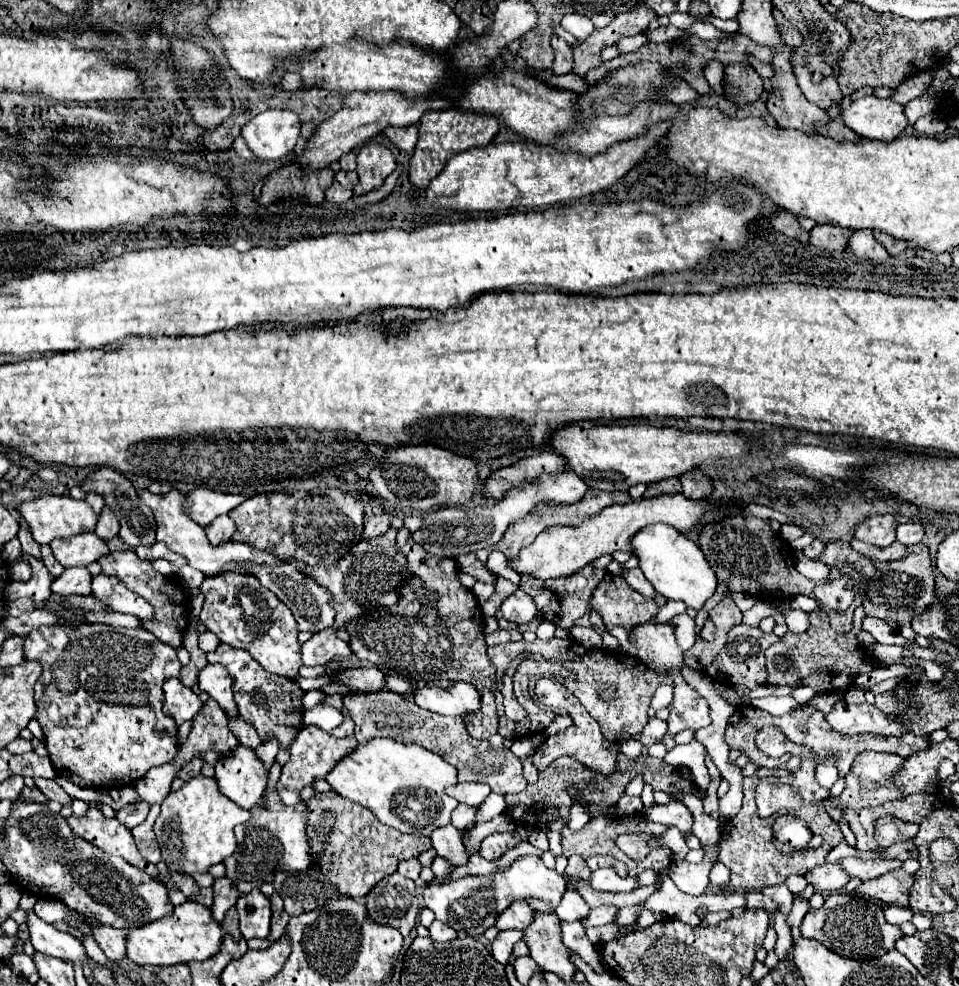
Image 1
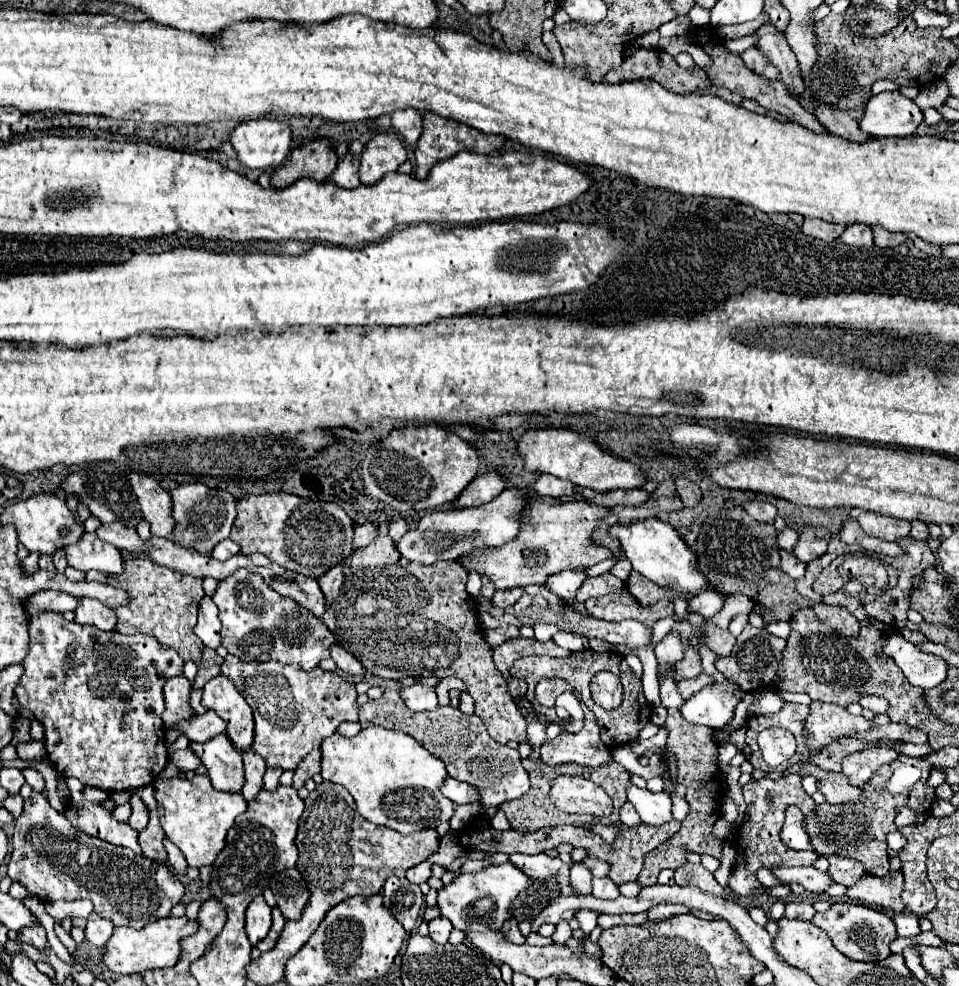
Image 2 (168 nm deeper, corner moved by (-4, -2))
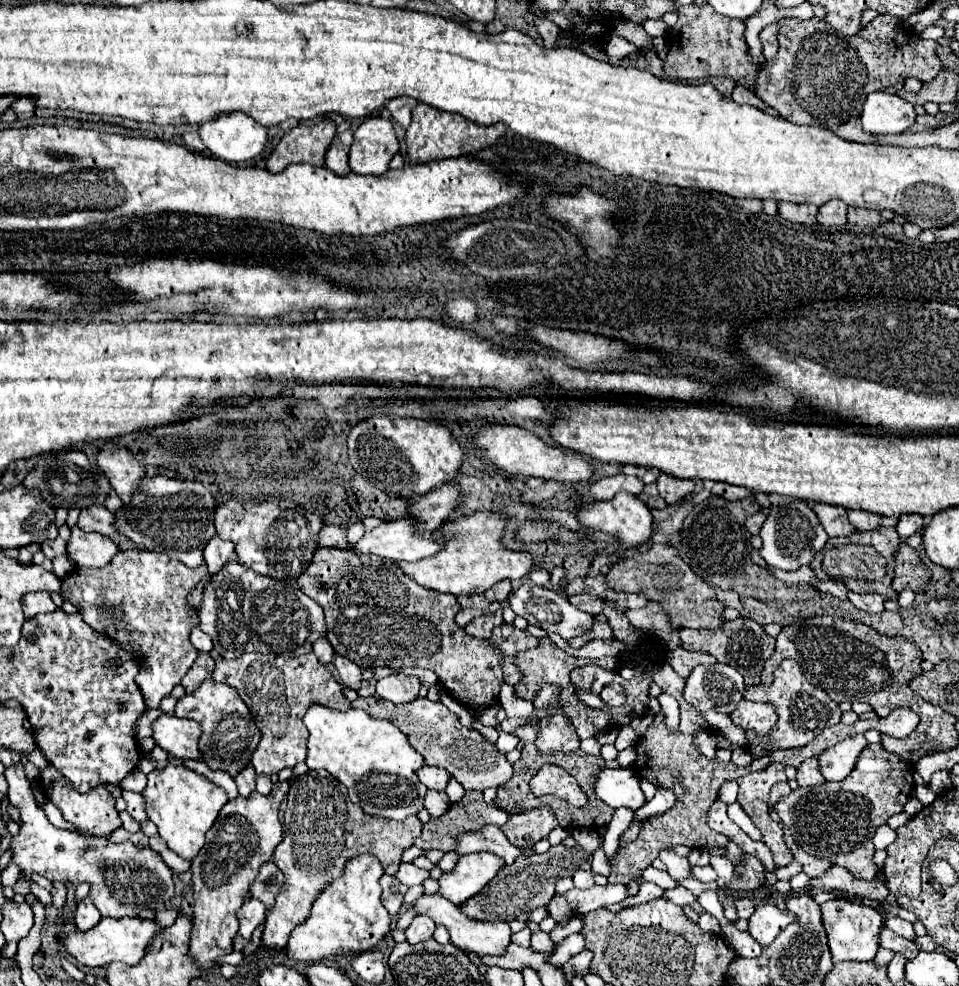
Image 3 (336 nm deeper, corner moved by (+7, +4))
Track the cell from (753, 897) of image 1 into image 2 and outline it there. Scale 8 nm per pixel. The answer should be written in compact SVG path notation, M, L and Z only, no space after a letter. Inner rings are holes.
M798 902L798 904L786 904L786 916L814 916L816 910L810 902Z

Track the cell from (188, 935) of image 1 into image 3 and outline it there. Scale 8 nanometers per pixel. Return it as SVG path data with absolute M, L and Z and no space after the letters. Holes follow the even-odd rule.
M101 918L99 924L87 932L73 932L69 936L65 936L65 948L67 952L83 966L105 966L111 962L123 962L123 964L137 964L153 936L159 932L159 924L155 920L143 920L143 918L121 918L121 920L113 920L113 918Z

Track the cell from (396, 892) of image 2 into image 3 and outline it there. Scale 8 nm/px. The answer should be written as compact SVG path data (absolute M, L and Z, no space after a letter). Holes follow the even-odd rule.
M383 874L379 882L381 882L381 888L383 888L383 894L381 894L383 906L387 908L387 912L391 916L397 916L401 906L403 906L403 896L407 892L407 886L401 884L395 876L389 876L389 874Z

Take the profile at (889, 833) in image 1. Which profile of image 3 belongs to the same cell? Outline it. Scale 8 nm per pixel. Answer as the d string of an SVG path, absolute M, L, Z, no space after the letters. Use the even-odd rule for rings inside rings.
M869 744L845 780L797 788L787 798L779 800L775 810L803 850L847 868L857 878L873 880L877 866L873 862L875 846L871 838L889 816L903 812L913 786L911 768L901 762L897 754L887 752L881 744Z

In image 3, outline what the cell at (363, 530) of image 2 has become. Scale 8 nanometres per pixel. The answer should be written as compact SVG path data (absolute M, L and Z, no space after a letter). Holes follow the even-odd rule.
M323 526L321 534L317 538L319 546L327 546L327 548L347 548L347 526Z

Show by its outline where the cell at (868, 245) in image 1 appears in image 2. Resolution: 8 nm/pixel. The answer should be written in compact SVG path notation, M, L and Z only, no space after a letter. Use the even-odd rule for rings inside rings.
M850 224L846 226L846 230L840 234L840 240L844 244L850 246L862 246L862 248L870 248L872 246L872 230L866 224Z

